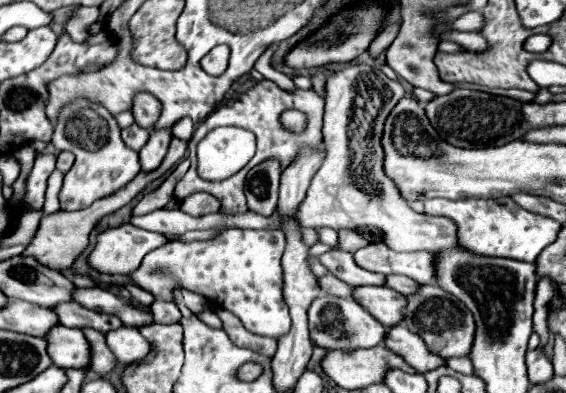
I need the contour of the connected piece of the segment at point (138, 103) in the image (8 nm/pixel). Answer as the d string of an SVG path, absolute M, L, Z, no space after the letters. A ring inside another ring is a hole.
M138 94L134 98L134 108L132 108L134 120L136 124L140 124L140 128L152 128L160 116L160 102L152 96L152 94Z

